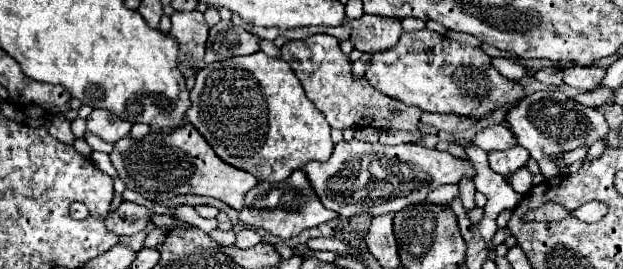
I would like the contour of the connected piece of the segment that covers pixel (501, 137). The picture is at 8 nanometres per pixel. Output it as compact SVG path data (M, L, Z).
M503 124L497 126L487 126L483 130L479 130L473 140L475 146L483 148L485 152L491 150L503 150L503 148L511 148L511 144L515 144L515 136L511 136L511 130Z

